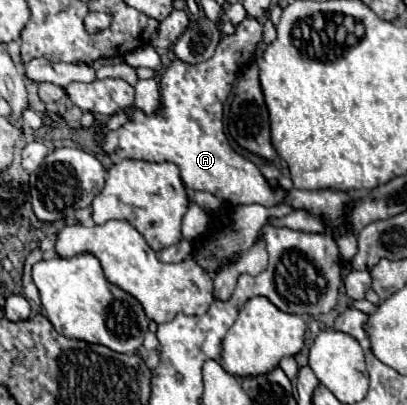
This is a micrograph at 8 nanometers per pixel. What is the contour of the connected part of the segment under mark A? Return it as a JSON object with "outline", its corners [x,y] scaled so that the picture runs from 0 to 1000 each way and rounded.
{"outline":[[[607,42],[597,57],[577,67],[577,81],[553,91],[518,146],[459,160],[435,146],[396,190],[396,264],[381,284],[356,284],[332,269],[332,289],[322,304],[297,309],[287,323],[258,323],[253,368],[283,378],[292,393],[351,393],[376,402],[430,402],[445,422],[445,442],[459,467],[514,472],[538,491],[568,506],[607,506],[636,501],[646,511],[671,511],[686,501],[705,501],[720,516],[749,516],[769,536],[794,541],[794,551],[818,565],[828,580],[853,580],[867,570],[857,551],[853,511],[877,496],[848,472],[695,472],[686,457],[666,462],[666,452],[646,437],[646,427],[582,378],[548,323],[548,249],[568,220],[572,200],[587,185],[587,160],[612,151],[612,126],[627,126],[627,111],[646,96],[646,67]]]}

